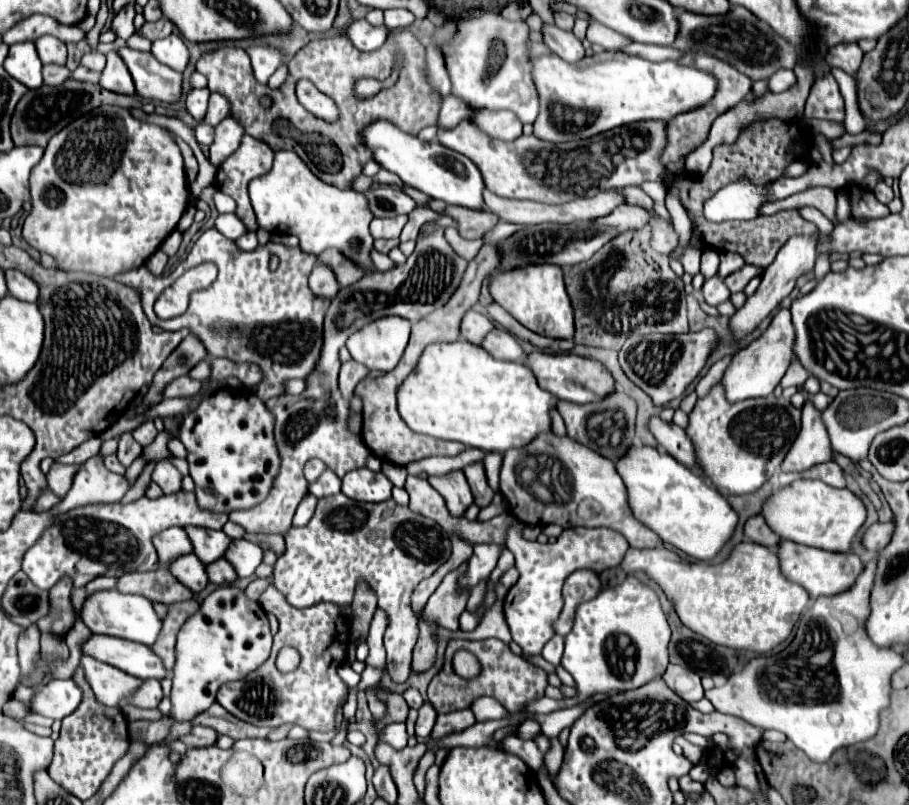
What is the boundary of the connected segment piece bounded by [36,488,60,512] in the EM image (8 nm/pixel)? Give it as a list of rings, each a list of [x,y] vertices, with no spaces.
[[[46,488],[46,492],[36,500],[36,512],[44,512],[44,510],[50,510],[54,504],[58,504],[60,502],[60,498],[56,498],[48,488]]]

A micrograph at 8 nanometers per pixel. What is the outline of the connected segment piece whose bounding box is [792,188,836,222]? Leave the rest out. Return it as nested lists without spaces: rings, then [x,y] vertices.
[[[810,188],[806,192],[800,192],[800,194],[794,194],[792,200],[796,202],[796,208],[800,206],[816,206],[818,210],[822,210],[828,220],[836,222],[834,218],[834,210],[836,210],[836,192],[830,190],[830,188]]]

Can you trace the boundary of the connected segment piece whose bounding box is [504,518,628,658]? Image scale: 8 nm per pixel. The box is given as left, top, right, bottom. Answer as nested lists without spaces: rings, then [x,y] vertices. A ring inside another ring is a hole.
[[[512,520],[508,530],[506,546],[516,558],[516,568],[520,572],[518,582],[508,590],[504,600],[504,616],[512,632],[512,640],[522,648],[524,658],[540,656],[544,644],[554,636],[554,622],[558,620],[564,600],[562,584],[576,570],[594,570],[596,574],[620,566],[628,550],[626,538],[608,528],[566,528],[554,544],[528,542],[522,538],[520,530],[525,525],[520,520]]]

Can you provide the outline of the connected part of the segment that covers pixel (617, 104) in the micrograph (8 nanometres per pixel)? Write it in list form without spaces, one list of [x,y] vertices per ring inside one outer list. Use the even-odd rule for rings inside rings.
[[[526,42],[532,62],[532,80],[540,98],[540,114],[534,134],[548,142],[592,138],[612,128],[644,122],[670,120],[676,114],[694,110],[716,92],[716,78],[694,66],[680,66],[674,60],[650,62],[624,52],[600,52],[580,62],[564,62],[542,42]]]

